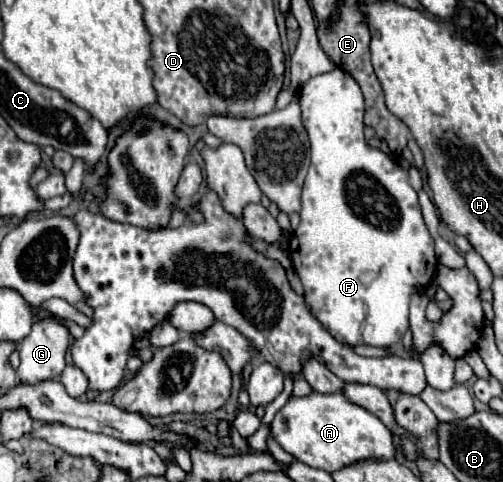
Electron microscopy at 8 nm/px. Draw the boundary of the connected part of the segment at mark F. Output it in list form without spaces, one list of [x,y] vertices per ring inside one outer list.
[[[334,69],[332,73],[324,73],[318,77],[312,77],[308,81],[308,85],[304,85],[300,89],[300,107],[302,107],[302,119],[304,119],[304,127],[310,139],[310,169],[302,187],[302,209],[300,209],[300,225],[298,229],[292,233],[290,237],[290,245],[288,245],[288,253],[292,257],[294,269],[300,275],[300,281],[304,283],[304,297],[306,303],[310,305],[310,311],[314,313],[314,317],[324,325],[324,329],[328,329],[328,333],[338,339],[340,343],[348,343],[348,345],[374,345],[374,347],[390,347],[394,343],[398,343],[402,339],[402,335],[408,331],[408,303],[410,297],[420,291],[424,285],[430,285],[434,279],[434,271],[438,265],[436,253],[434,253],[434,241],[424,225],[422,213],[420,213],[420,203],[418,203],[418,195],[416,191],[410,187],[408,183],[408,175],[406,171],[386,153],[382,153],[380,149],[372,149],[366,139],[364,139],[364,95],[360,93],[360,87],[356,85],[356,81],[344,73],[342,69]]]

